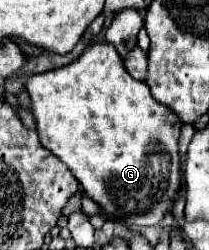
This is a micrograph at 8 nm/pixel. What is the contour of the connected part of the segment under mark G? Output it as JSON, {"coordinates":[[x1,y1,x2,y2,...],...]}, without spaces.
{"coordinates":[[92,44,74,62,28,76,24,88,30,96,30,108,42,146,70,168,70,172,82,184,86,196,90,196,108,216,126,224,152,226,164,222,164,214,172,206,174,196,182,186,178,158,178,136,182,122,168,106,150,96,144,82,134,80,126,72,122,58,112,44]]}

